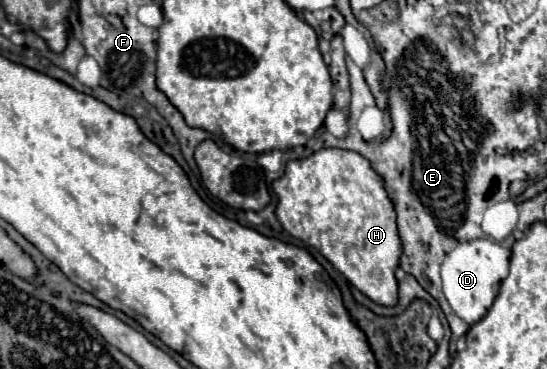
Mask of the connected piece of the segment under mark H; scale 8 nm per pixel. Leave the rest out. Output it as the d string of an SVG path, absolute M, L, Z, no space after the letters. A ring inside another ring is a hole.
M323 148L309 158L289 160L285 174L273 182L279 198L277 218L283 228L317 248L357 290L383 306L397 304L395 270L403 246L395 224L395 206L383 178L357 152Z

